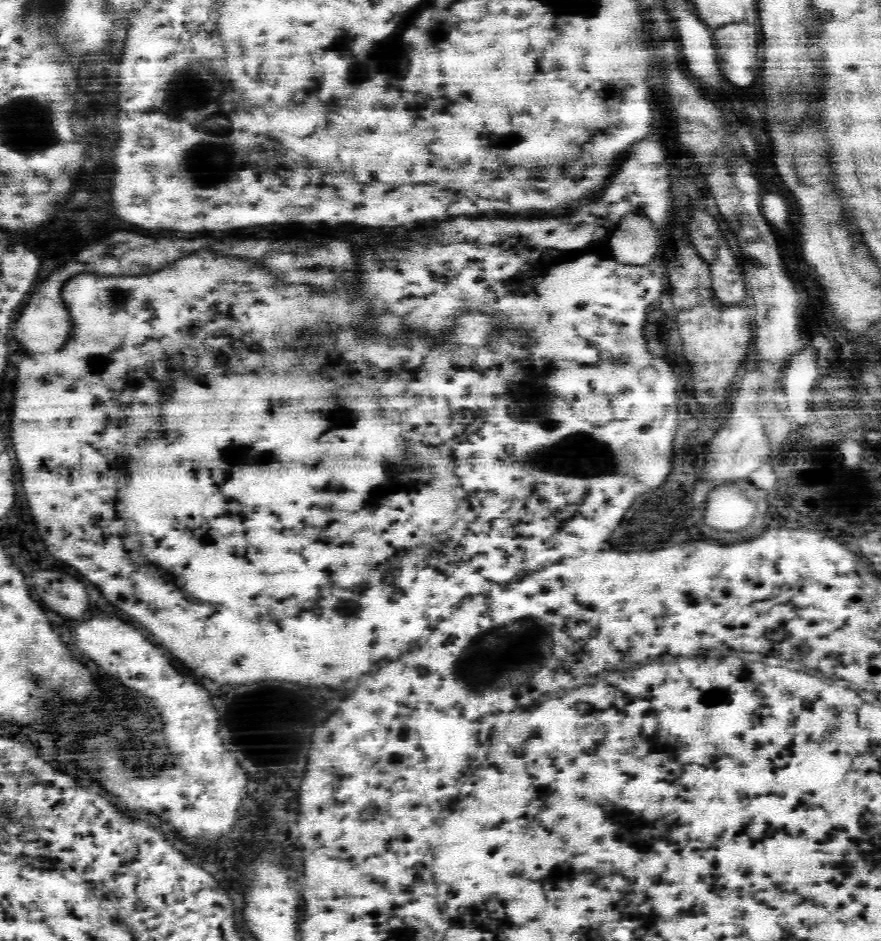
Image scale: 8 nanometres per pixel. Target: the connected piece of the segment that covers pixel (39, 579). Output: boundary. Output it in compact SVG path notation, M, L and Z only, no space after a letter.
M52 570L36 572L32 588L40 596L40 600L50 610L58 612L62 618L78 620L90 610L90 598L86 586L70 574Z

